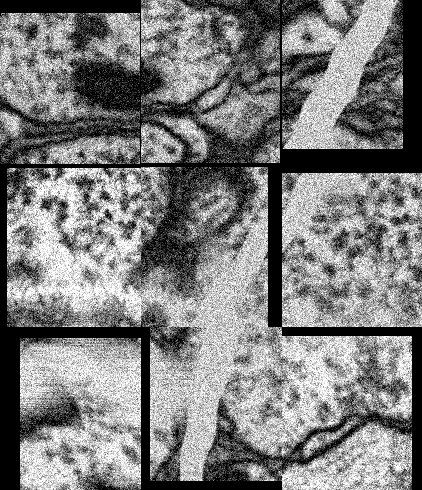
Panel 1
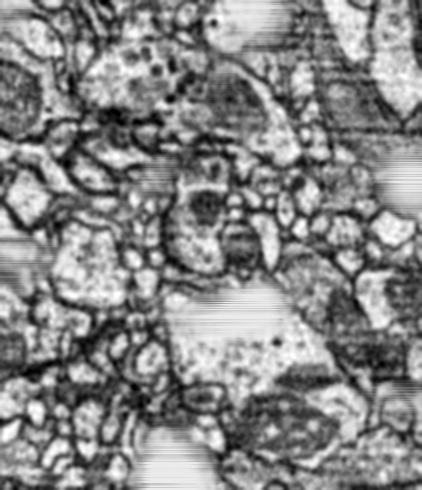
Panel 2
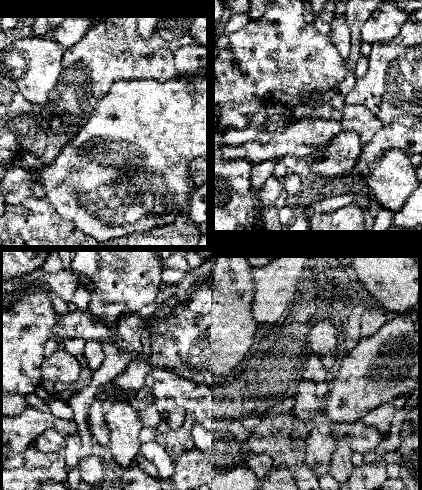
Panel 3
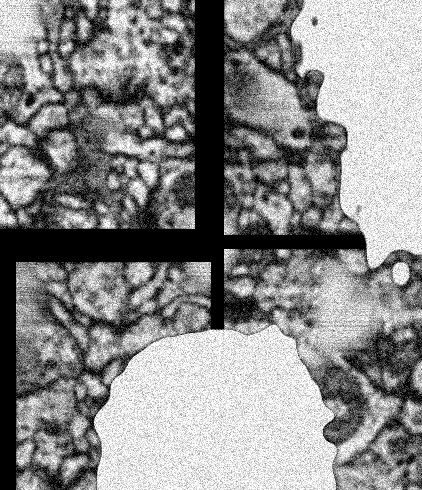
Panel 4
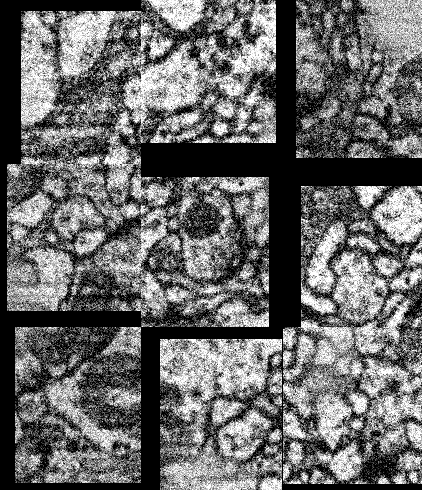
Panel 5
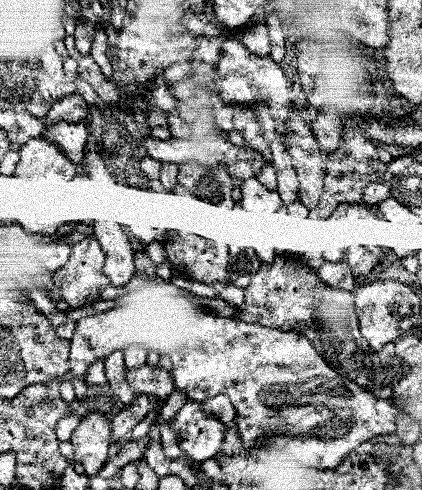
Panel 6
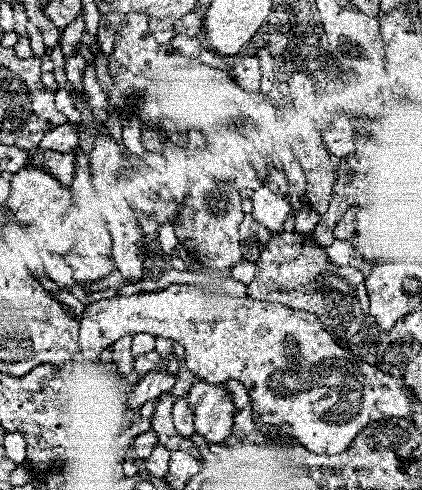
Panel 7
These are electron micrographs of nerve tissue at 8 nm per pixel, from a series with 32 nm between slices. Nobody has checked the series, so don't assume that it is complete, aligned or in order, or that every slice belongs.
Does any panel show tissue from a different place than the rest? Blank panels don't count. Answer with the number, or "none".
1

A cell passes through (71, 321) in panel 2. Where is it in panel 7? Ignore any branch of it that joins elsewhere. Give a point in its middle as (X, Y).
(296, 374)

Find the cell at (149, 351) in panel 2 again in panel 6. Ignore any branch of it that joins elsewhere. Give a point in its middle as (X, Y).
(157, 380)

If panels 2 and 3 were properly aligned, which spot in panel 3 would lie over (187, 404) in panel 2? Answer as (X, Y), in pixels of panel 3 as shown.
(25, 410)

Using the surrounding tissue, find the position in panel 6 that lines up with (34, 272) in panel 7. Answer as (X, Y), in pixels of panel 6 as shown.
(25, 291)

